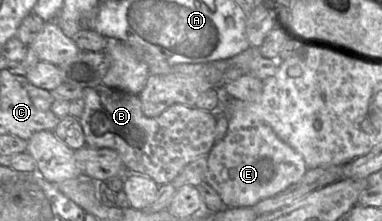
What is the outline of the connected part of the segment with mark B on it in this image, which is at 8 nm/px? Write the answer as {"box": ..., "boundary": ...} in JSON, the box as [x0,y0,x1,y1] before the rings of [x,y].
{"box":[78,84,217,186],"boundary":[[[104,84],[83,88],[84,109],[78,118],[84,132],[86,145],[90,148],[115,150],[129,173],[140,173],[153,179],[159,186],[172,183],[185,166],[201,156],[207,156],[215,145],[217,116],[214,112],[183,104],[174,104],[159,116],[149,118],[142,111],[138,95],[110,88]]]}

